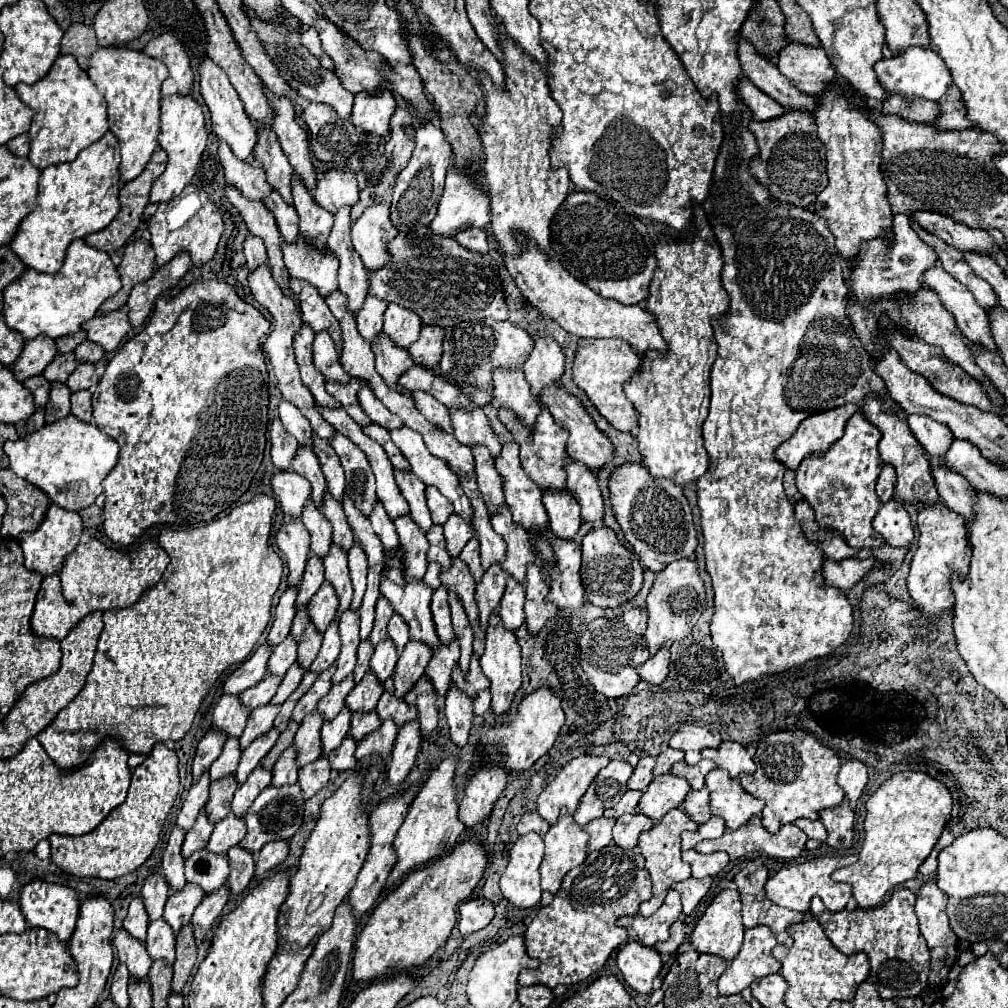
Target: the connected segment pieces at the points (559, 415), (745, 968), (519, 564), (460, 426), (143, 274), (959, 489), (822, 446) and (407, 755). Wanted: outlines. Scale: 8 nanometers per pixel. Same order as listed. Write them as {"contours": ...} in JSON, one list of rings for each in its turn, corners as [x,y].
{"contours":[[[[549,385],[539,395],[539,401],[541,401],[543,407],[549,409],[549,413],[553,415],[557,425],[561,425],[569,433],[569,441],[567,441],[567,449],[565,451],[567,451],[567,455],[571,459],[587,465],[591,471],[599,471],[601,465],[605,465],[607,461],[613,459],[613,445],[611,445],[609,437],[603,435],[595,427],[595,421],[589,417],[589,413],[585,411],[585,407],[579,403],[577,397],[569,395],[561,385]]],[[[765,925],[745,931],[745,941],[739,955],[729,963],[727,971],[719,977],[721,995],[741,993],[755,979],[779,973],[781,963],[771,955],[777,945],[773,933]]],[[[505,505],[491,515],[491,525],[507,543],[507,553],[501,567],[505,567],[505,571],[519,583],[525,583],[525,567],[527,563],[533,563],[533,547],[529,543],[529,533],[513,521],[511,511]]],[[[449,409],[451,413],[451,421],[453,421],[453,429],[455,429],[455,439],[463,445],[469,443],[481,443],[485,445],[491,455],[497,455],[497,451],[501,451],[501,443],[497,439],[497,435],[491,429],[491,423],[487,419],[487,415],[483,413],[483,409]]],[[[143,239],[131,241],[125,247],[125,253],[123,253],[123,259],[121,259],[117,271],[121,277],[121,289],[117,291],[117,295],[109,297],[109,301],[105,301],[99,307],[99,315],[121,309],[129,297],[129,291],[137,283],[143,283],[145,279],[149,279],[155,273],[155,255],[153,255],[151,245]]],[[[929,455],[927,459],[929,459],[931,475],[935,479],[939,497],[943,499],[943,503],[947,507],[951,507],[959,515],[963,515],[965,521],[969,523],[969,519],[973,519],[973,511],[971,511],[973,487],[967,483],[967,479],[961,473],[947,469],[943,457],[931,457]]],[[[837,407],[833,411],[812,414],[809,419],[801,421],[795,435],[777,447],[777,461],[787,469],[797,469],[805,455],[821,455],[833,445],[841,435],[845,421],[857,411],[857,407]]],[[[417,719],[407,721],[399,729],[397,739],[395,739],[395,747],[393,747],[393,753],[391,753],[391,761],[389,761],[389,767],[387,767],[391,785],[399,785],[407,777],[407,773],[411,771],[411,767],[415,763],[421,741],[423,739],[421,739],[421,729],[419,729]]]]}

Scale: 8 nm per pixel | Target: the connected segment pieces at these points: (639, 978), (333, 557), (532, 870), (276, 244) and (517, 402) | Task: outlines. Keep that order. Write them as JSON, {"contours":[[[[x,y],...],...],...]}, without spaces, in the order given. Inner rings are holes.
{"contours":[[[[629,941],[617,953],[617,967],[631,989],[641,995],[649,995],[653,991],[653,979],[661,973],[663,963],[655,949]]],[[[333,543],[323,563],[325,563],[325,577],[333,583],[341,601],[339,611],[337,611],[337,619],[339,619],[341,611],[345,611],[351,605],[351,597],[353,597],[353,585],[349,579],[349,567],[347,567],[347,553],[341,551],[341,547]]],[[[527,833],[517,839],[511,849],[511,859],[501,875],[501,893],[515,907],[527,909],[541,899],[539,865],[543,861],[545,845],[537,833]]],[[[225,185],[225,197],[231,201],[231,205],[239,211],[239,215],[243,217],[247,229],[261,237],[265,247],[267,247],[267,259],[269,259],[269,267],[273,271],[273,277],[277,281],[277,285],[287,293],[293,295],[289,291],[289,273],[285,269],[283,263],[283,255],[281,255],[281,233],[277,231],[275,219],[271,215],[271,211],[261,203],[261,201],[249,201],[241,195],[239,189],[235,189],[233,185]]],[[[497,367],[493,369],[493,383],[497,391],[497,403],[505,403],[505,407],[515,411],[521,423],[531,427],[537,419],[537,413],[541,411],[541,405],[531,395],[531,389],[523,377],[523,371]]]]}

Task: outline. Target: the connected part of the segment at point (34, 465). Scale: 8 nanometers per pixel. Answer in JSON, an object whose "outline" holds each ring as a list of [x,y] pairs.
{"outline":[[[71,415],[53,425],[45,425],[41,431],[25,435],[15,443],[5,443],[3,449],[9,457],[9,467],[17,477],[39,487],[51,503],[67,511],[81,511],[95,503],[95,499],[103,493],[103,479],[117,465],[119,453],[113,439],[97,431],[95,425],[81,423]]]}

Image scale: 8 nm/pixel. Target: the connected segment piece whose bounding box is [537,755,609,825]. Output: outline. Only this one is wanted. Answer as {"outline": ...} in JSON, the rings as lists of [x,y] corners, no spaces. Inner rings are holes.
{"outline":[[[579,755],[571,759],[537,797],[539,815],[553,825],[557,823],[559,811],[563,807],[567,809],[567,813],[573,813],[589,783],[607,763],[609,757],[605,755]]]}

